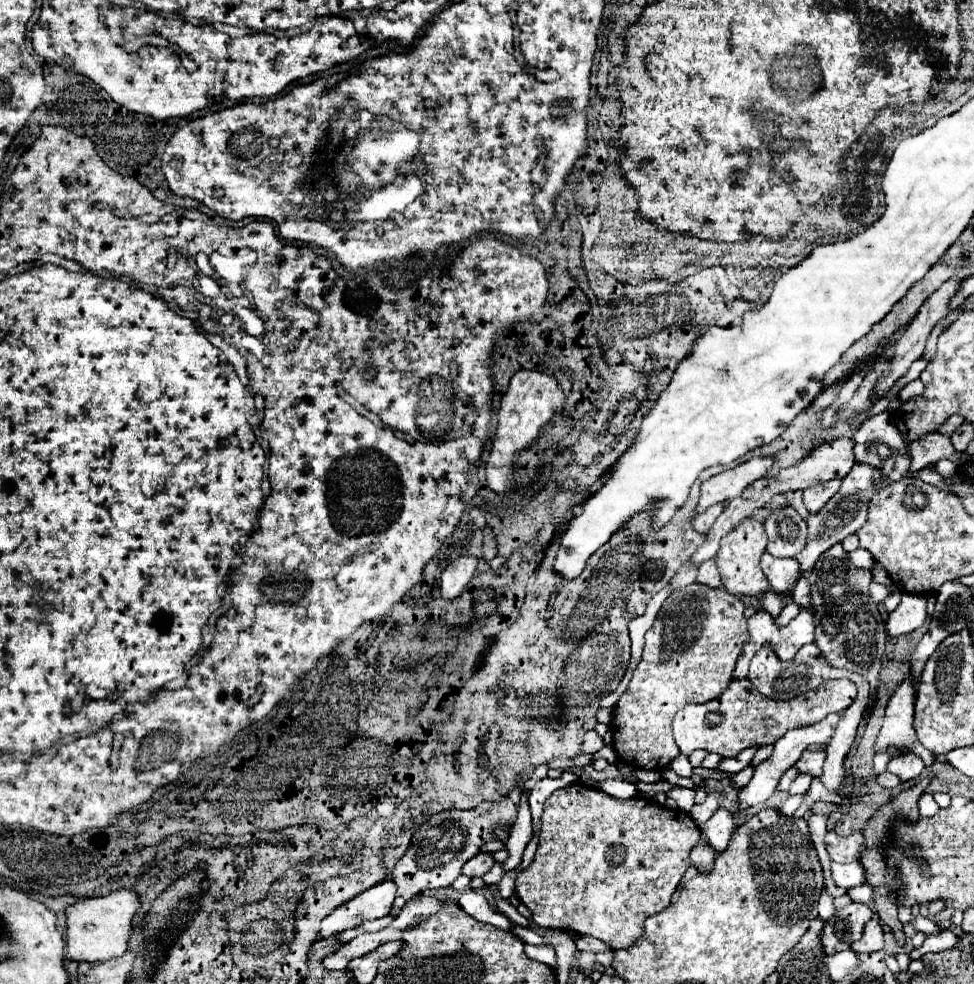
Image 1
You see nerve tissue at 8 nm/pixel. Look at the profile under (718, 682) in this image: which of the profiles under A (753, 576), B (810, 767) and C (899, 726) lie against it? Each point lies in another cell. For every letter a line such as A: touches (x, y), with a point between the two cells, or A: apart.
A: touches (735, 595)
B: apart
C: apart

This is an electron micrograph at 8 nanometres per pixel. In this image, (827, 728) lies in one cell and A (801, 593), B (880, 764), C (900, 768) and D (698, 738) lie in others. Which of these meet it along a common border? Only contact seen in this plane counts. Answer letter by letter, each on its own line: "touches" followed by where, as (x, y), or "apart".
A: apart
B: apart
C: apart
D: touches (809, 725)

